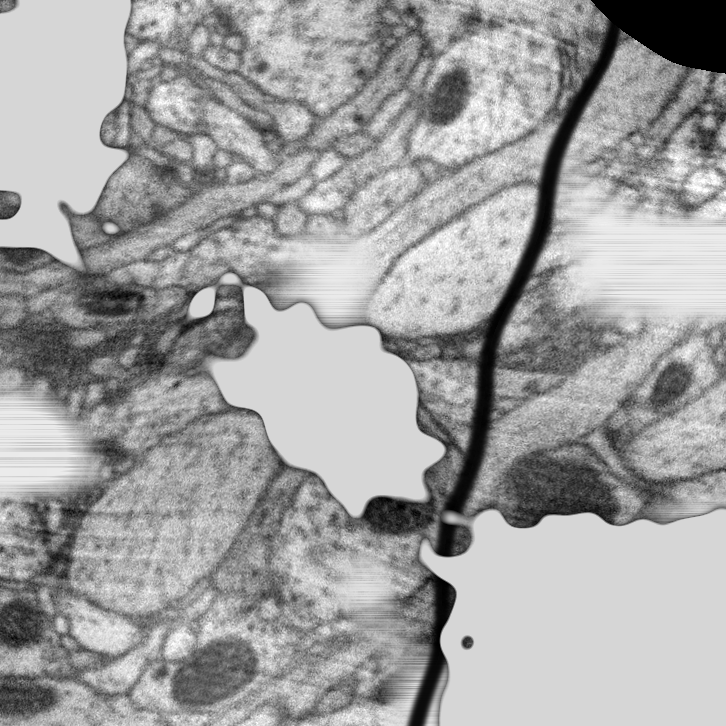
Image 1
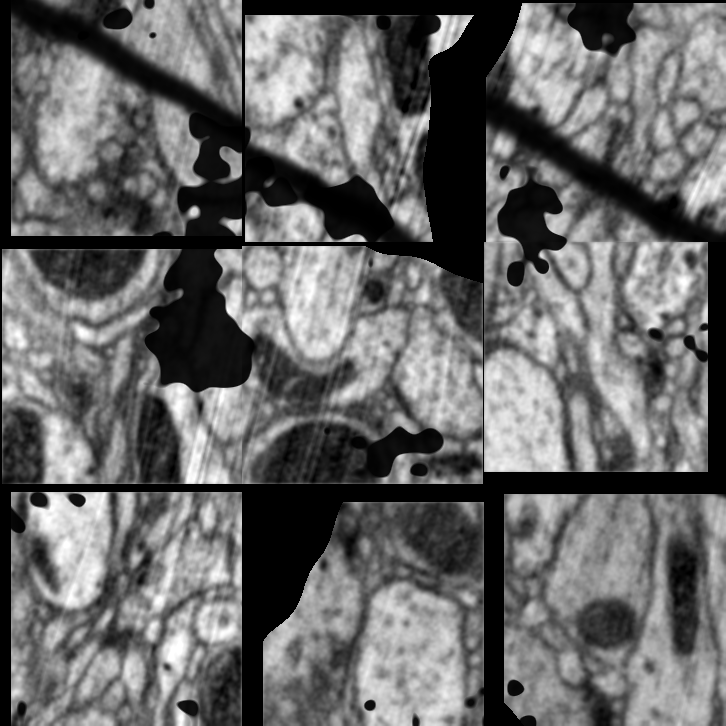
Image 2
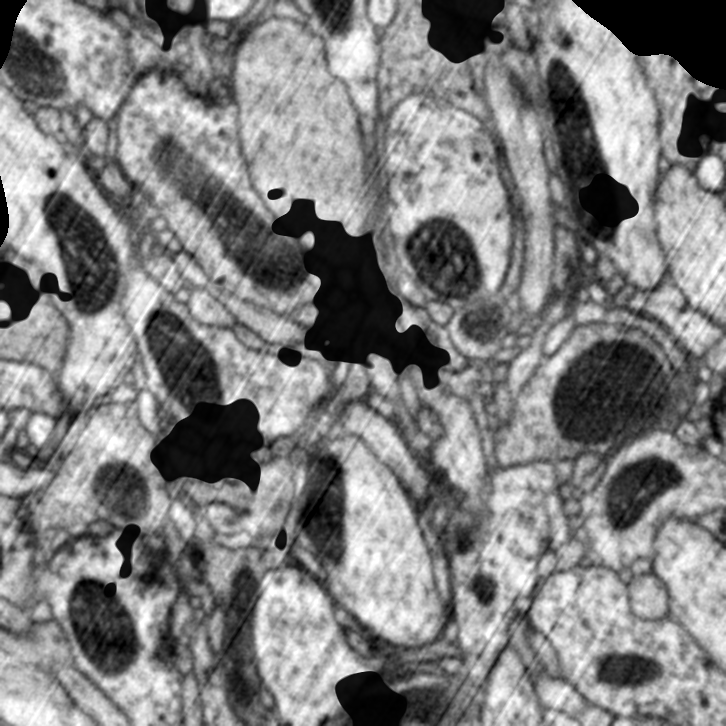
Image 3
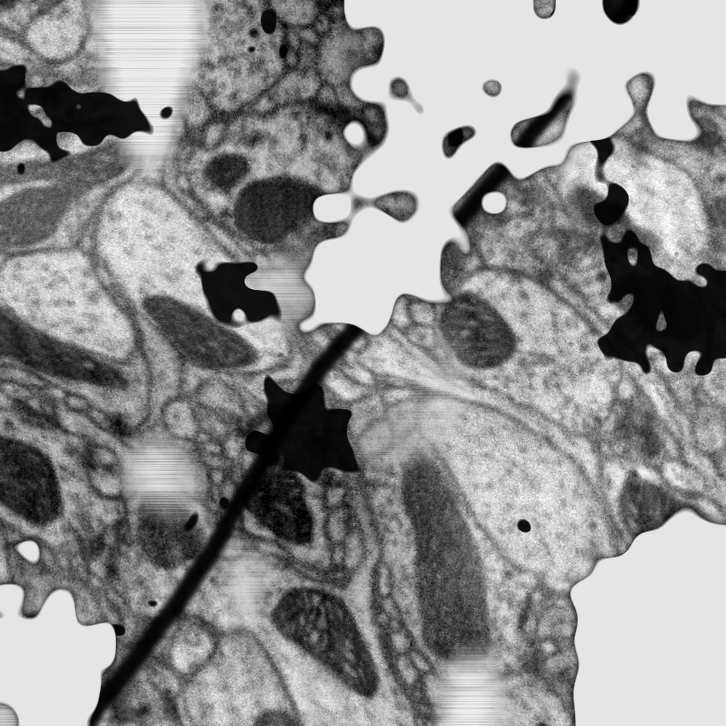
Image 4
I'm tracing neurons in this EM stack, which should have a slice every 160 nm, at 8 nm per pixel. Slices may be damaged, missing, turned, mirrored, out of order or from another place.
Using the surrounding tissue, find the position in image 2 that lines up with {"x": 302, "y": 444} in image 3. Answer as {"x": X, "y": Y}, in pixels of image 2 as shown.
{"x": 31, "y": 600}

